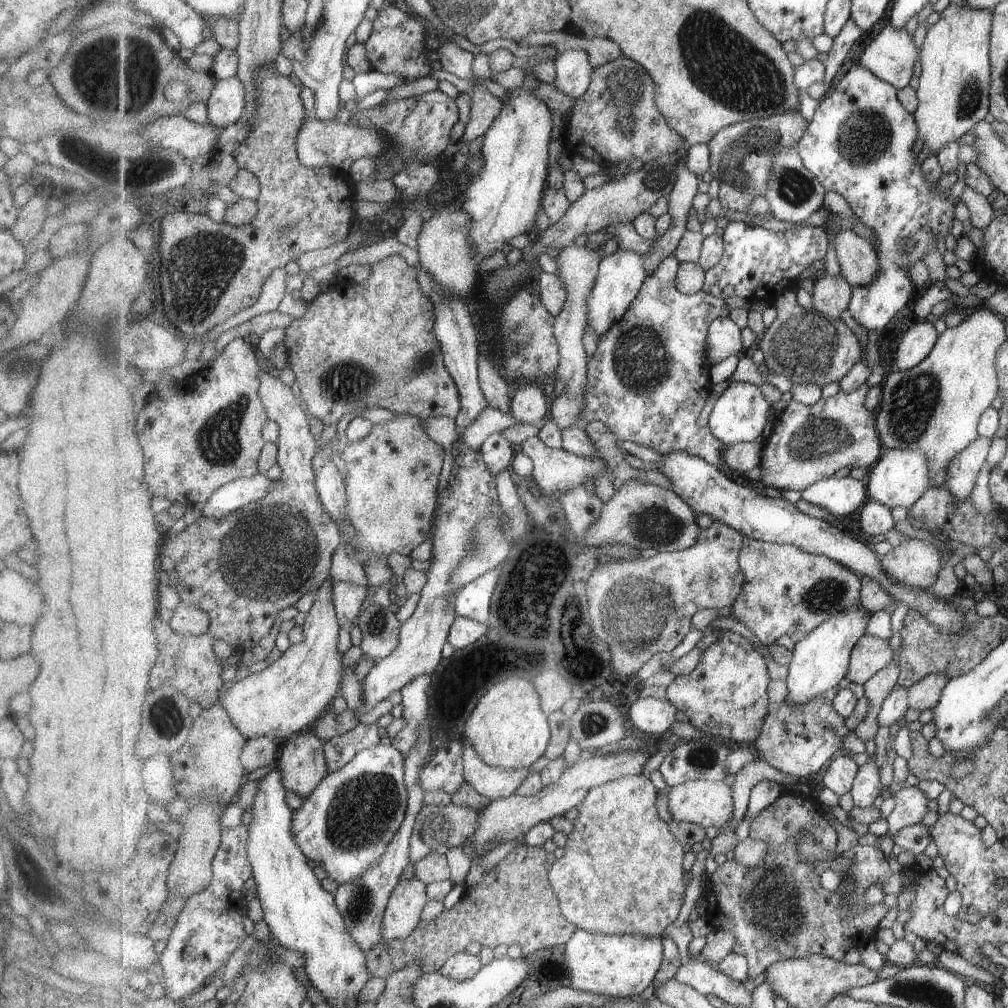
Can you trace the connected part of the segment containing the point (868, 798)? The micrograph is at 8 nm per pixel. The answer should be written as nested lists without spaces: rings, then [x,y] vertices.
[[[875,759],[860,766],[850,792],[854,804],[861,808],[869,808],[883,794],[879,766]]]

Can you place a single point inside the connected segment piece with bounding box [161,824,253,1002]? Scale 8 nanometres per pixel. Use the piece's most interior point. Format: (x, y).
(209, 931)

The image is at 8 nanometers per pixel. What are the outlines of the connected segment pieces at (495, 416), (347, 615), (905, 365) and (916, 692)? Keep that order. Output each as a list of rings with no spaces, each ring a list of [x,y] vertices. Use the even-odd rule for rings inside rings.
[[[487,407],[481,412],[481,416],[465,430],[463,441],[467,446],[480,450],[488,436],[496,432],[501,433],[503,430],[511,428],[513,424],[519,423],[519,420],[515,420],[511,413],[503,414],[503,412],[496,408]]]
[[[336,582],[334,586],[334,605],[338,612],[341,628],[352,630],[353,624],[359,626],[359,617],[363,610],[363,600],[369,595],[368,586],[359,586],[348,582]]]
[[[915,322],[901,336],[896,347],[893,368],[899,371],[910,371],[919,366],[931,354],[938,343],[939,332],[931,322]]]
[[[933,673],[923,678],[921,682],[909,687],[908,700],[910,708],[918,711],[935,708],[939,704],[941,696],[943,696],[945,686],[951,682],[951,679],[945,674]]]

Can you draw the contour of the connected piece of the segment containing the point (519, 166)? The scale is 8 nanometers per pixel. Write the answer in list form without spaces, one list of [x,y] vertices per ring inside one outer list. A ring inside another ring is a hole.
[[[545,46],[537,56],[533,58],[517,57],[515,66],[520,66],[521,70],[527,72],[527,80],[521,88],[509,91],[503,98],[503,110],[501,114],[491,124],[491,128],[485,133],[480,148],[483,156],[483,168],[476,172],[471,178],[461,202],[462,209],[471,214],[473,226],[471,226],[471,244],[475,248],[475,258],[477,258],[477,268],[481,260],[487,259],[501,252],[503,246],[509,245],[509,240],[527,235],[529,230],[535,226],[535,216],[541,210],[543,196],[546,195],[547,176],[550,174],[550,148],[551,148],[551,130],[553,130],[553,114],[546,102],[543,102],[539,96],[535,96],[535,88],[539,88],[538,66],[549,60],[557,60],[561,52],[555,46]]]

